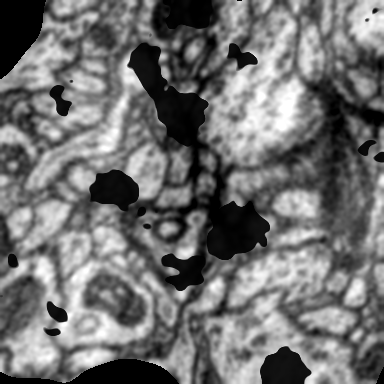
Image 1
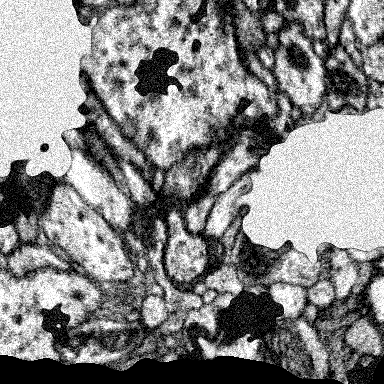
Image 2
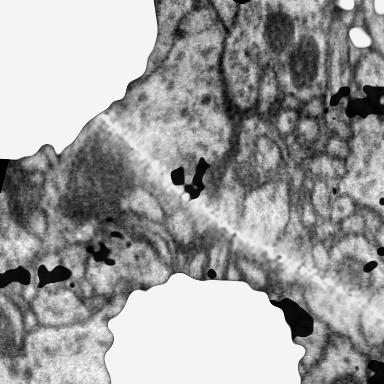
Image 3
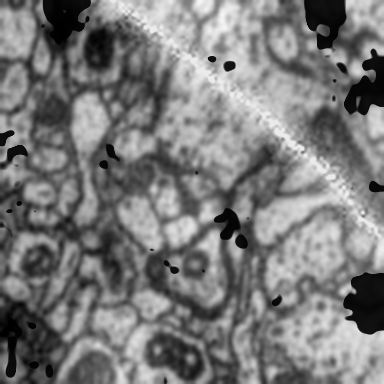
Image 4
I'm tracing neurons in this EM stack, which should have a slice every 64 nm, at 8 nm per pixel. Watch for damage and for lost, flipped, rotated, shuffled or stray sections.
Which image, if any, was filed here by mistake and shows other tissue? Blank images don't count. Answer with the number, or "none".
none

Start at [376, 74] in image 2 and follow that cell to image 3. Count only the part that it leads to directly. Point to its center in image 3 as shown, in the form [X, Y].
[374, 75]

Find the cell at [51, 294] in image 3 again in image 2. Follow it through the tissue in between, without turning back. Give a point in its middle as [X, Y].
[25, 258]

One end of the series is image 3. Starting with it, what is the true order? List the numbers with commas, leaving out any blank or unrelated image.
3, 1, 4, 2

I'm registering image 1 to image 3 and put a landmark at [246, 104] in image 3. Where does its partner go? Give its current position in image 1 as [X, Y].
[201, 78]

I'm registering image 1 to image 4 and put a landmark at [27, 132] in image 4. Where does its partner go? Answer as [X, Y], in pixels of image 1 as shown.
[63, 46]

